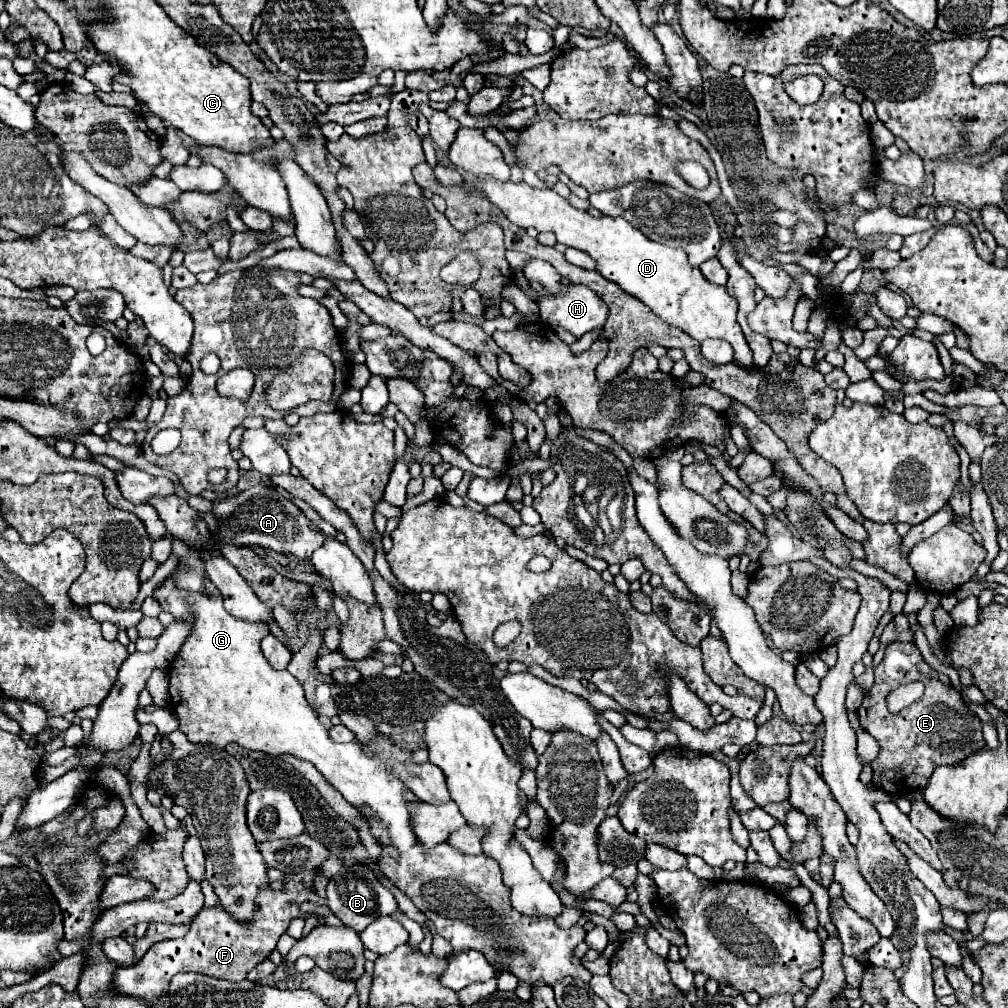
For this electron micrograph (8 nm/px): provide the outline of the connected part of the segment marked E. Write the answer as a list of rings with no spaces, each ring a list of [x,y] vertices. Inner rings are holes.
[[[888,644],[882,662],[874,666],[876,682],[866,692],[864,702],[858,708],[862,728],[880,744],[880,752],[870,764],[874,770],[872,784],[892,796],[904,796],[918,786],[926,786],[936,766],[962,762],[966,756],[984,748],[980,718],[966,708],[958,690],[946,686],[938,678],[922,674],[918,670],[918,662],[922,662],[922,654],[916,644]],[[916,680],[922,680],[926,686],[922,698],[898,714],[886,712],[886,694],[900,684]]]

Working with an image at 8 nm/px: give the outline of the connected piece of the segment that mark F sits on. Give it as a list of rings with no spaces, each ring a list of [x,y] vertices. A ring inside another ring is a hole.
[[[316,868],[294,874],[288,882],[284,882],[282,890],[274,890],[270,886],[260,888],[256,896],[254,918],[248,922],[236,920],[232,914],[228,914],[228,910],[222,904],[200,910],[186,936],[176,940],[162,940],[160,944],[154,944],[134,966],[118,968],[114,976],[116,990],[120,990],[122,994],[138,996],[144,1002],[148,1002],[148,1006],[152,1006],[158,996],[168,992],[168,984],[172,976],[178,972],[200,972],[230,982],[244,980],[250,970],[254,970],[260,962],[264,962],[270,956],[270,952],[276,948],[278,938],[286,932],[290,920],[316,916],[318,924],[326,924],[324,918],[318,916],[316,912],[302,912],[300,904],[312,902],[328,908],[326,906],[328,880],[330,878],[320,868]]]

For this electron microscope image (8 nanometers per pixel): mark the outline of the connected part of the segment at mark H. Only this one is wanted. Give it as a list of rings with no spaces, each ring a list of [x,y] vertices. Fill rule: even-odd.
[[[568,284],[560,294],[536,300],[542,322],[560,324],[576,338],[604,326],[608,306],[588,286]]]

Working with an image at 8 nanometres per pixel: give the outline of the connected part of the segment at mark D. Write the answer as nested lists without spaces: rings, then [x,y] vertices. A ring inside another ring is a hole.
[[[476,178],[472,186],[486,198],[496,204],[510,222],[522,228],[536,228],[538,232],[554,232],[558,242],[588,252],[596,262],[596,270],[606,278],[616,282],[624,292],[642,300],[654,314],[666,320],[670,326],[680,328],[694,340],[720,338],[732,344],[734,362],[744,368],[754,368],[752,352],[742,336],[742,328],[736,320],[738,304],[726,292],[724,286],[710,284],[700,268],[690,266],[688,254],[682,248],[670,248],[658,244],[636,230],[624,218],[600,216],[594,218],[586,210],[574,208],[566,198],[558,196],[550,188],[532,188],[524,180],[522,182],[502,182],[496,178]]]

